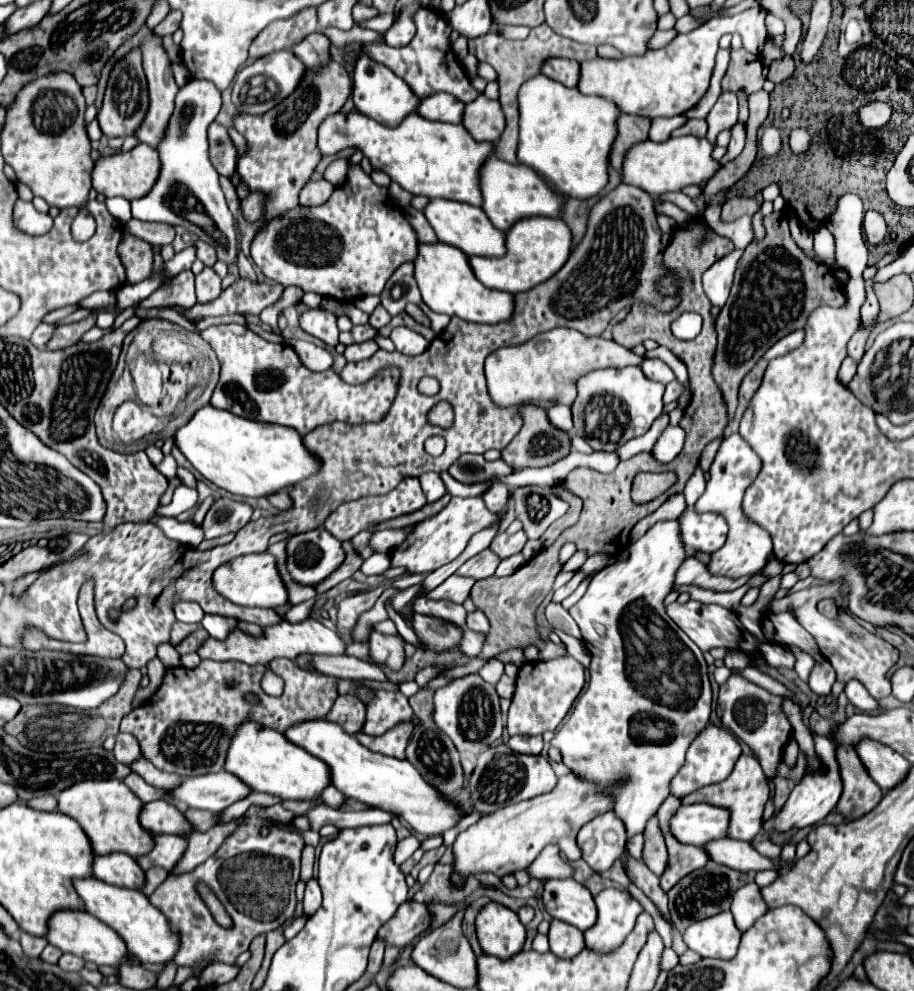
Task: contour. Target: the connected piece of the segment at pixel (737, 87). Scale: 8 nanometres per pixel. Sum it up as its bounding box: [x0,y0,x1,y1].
[722,49,763,95]

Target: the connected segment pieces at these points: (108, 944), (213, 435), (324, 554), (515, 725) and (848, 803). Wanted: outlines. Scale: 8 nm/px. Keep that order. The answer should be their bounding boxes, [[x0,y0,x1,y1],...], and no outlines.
[[46,909,128,967],[174,405,320,497],[286,527,344,585],[508,655,584,735],[836,745,882,819]]

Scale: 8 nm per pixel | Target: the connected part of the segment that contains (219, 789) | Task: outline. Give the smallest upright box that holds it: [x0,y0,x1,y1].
[170,771,252,813]

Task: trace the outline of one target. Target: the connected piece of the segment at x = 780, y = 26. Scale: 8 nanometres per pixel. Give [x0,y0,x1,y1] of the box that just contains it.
[765,14,785,35]

